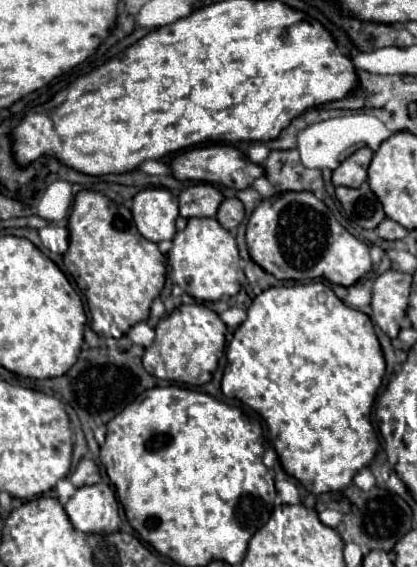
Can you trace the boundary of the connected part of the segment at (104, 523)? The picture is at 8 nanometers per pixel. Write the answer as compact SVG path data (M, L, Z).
M98 482L96 486L82 486L64 506L72 526L88 534L110 534L120 526L118 500L114 490Z

